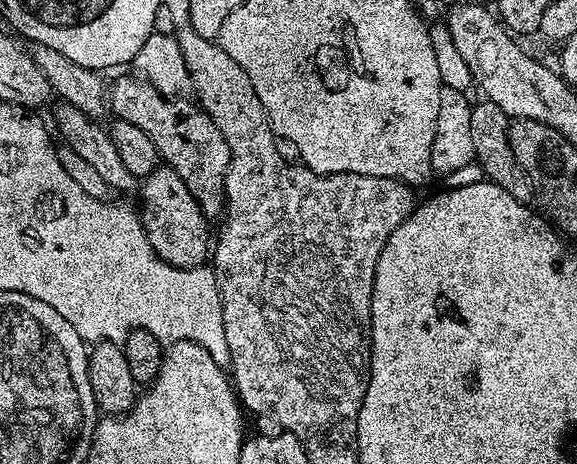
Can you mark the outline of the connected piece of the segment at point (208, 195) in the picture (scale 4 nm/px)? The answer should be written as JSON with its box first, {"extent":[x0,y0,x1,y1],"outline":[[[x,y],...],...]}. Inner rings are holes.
{"extent":[110,76,231,217],"outline":[[[123,76],[115,85],[110,85],[110,111],[116,112],[114,115],[120,120],[133,122],[133,126],[141,126],[141,130],[145,130],[145,134],[153,138],[153,146],[159,151],[162,163],[175,169],[175,173],[185,182],[187,189],[201,206],[204,216],[222,217],[225,211],[223,187],[231,155],[221,130],[198,103],[190,104],[185,100],[187,98],[165,96],[147,80],[136,79]]]}

